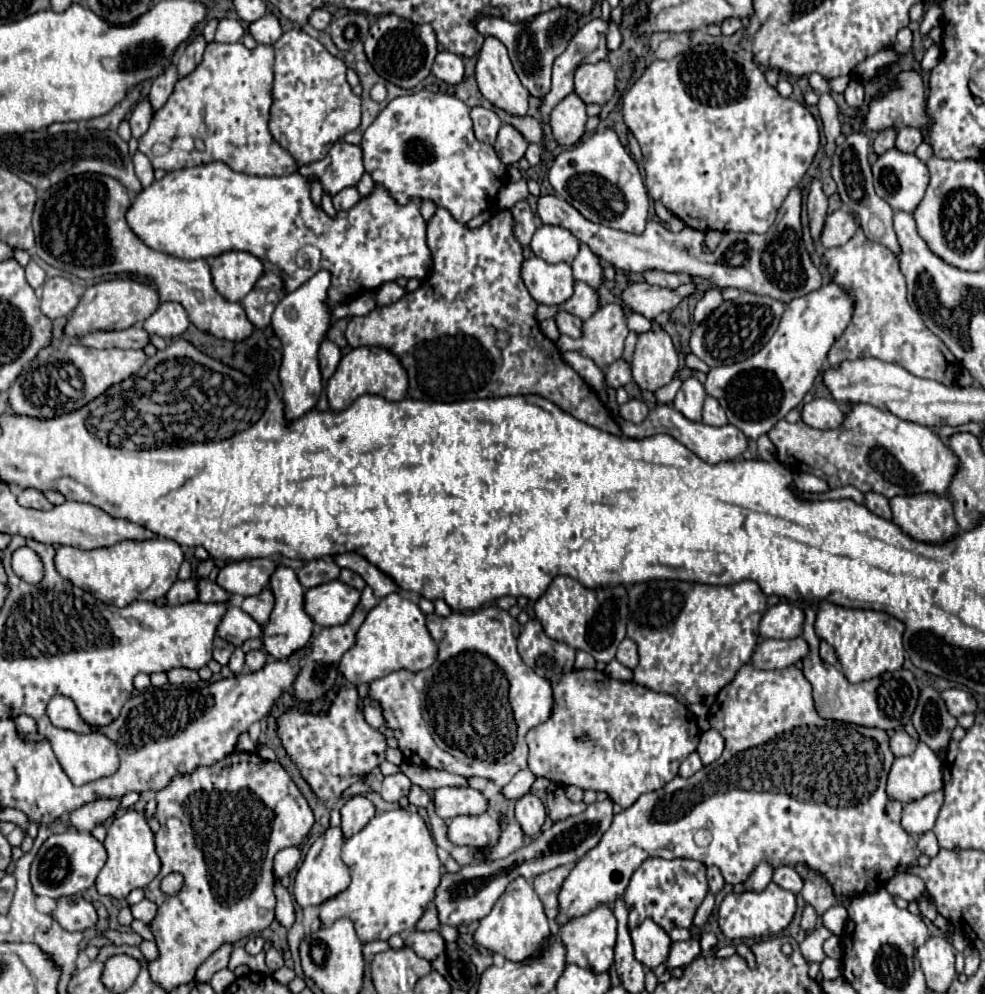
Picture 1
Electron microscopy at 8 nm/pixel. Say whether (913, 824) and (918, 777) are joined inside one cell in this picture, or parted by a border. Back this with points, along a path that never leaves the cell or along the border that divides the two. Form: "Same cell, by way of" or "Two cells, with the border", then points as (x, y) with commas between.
Two cells, with the border (903, 805), (907, 804), (908, 802), (913, 802), (914, 800), (920, 800), (920, 798), (924, 798), (924, 796), (927, 796), (932, 792), (943, 790)

